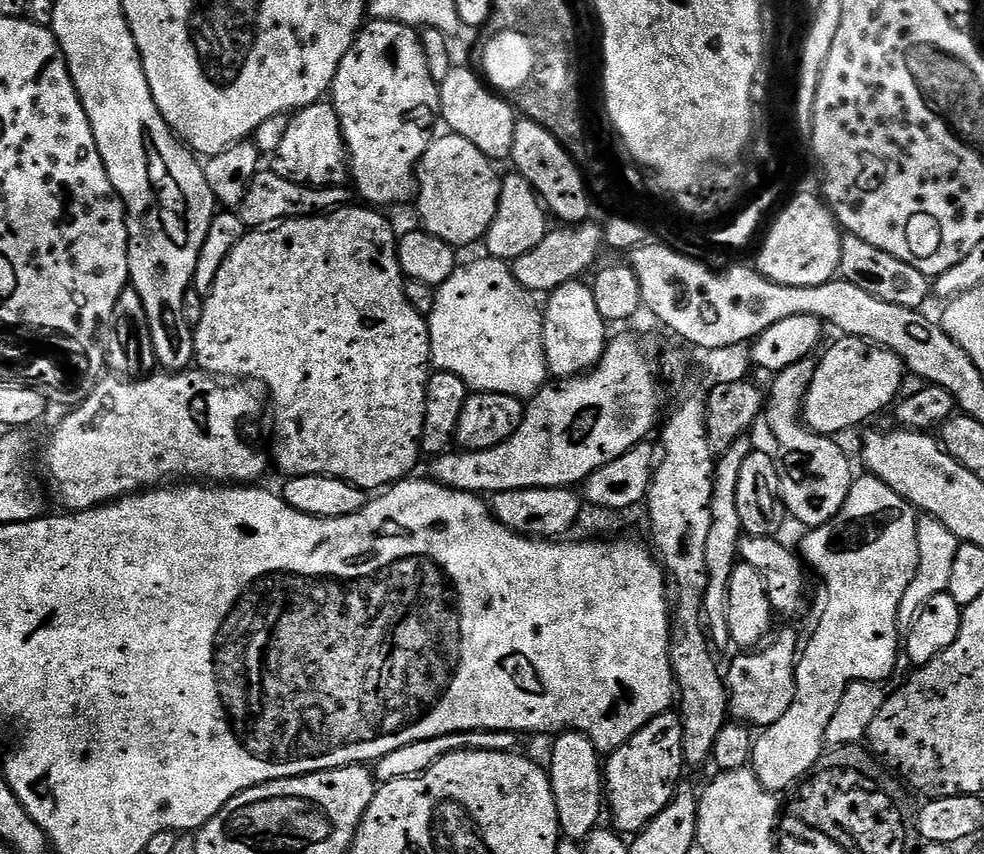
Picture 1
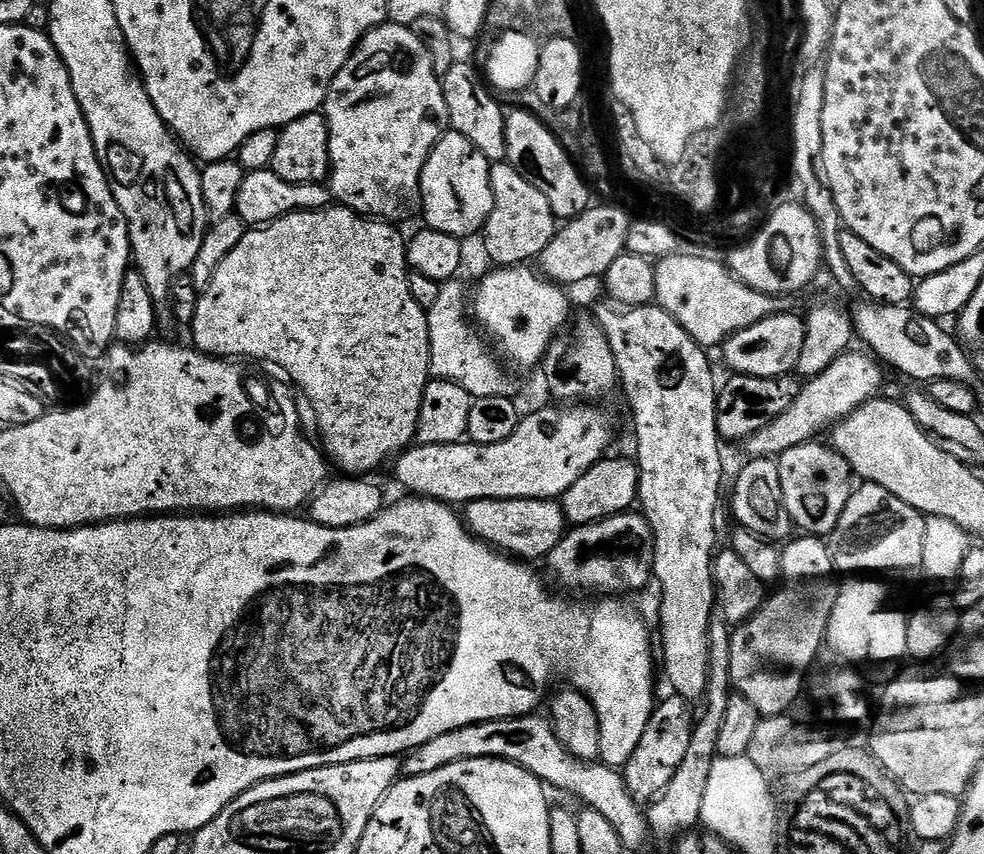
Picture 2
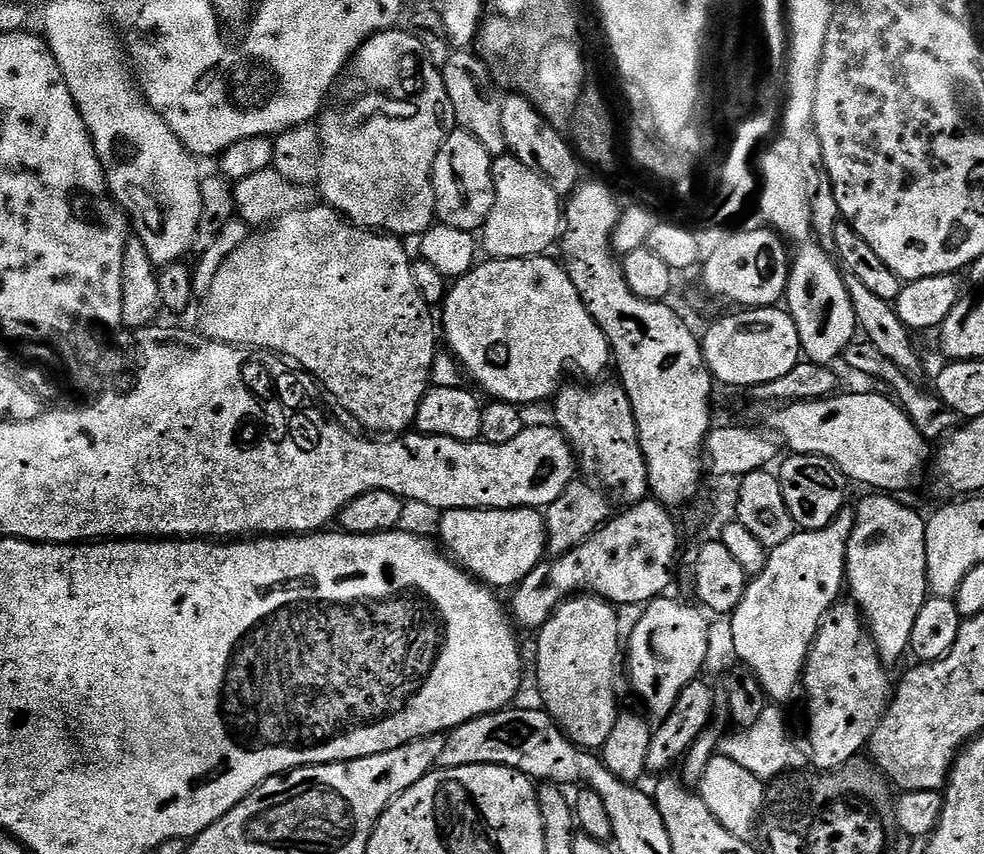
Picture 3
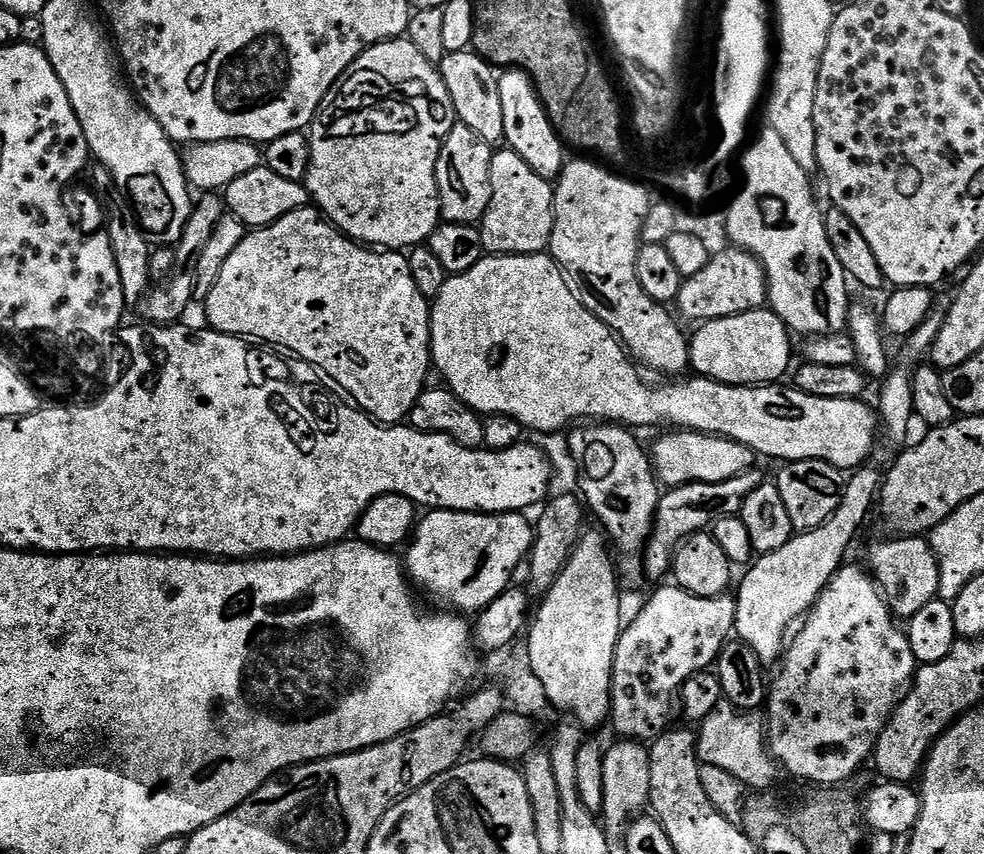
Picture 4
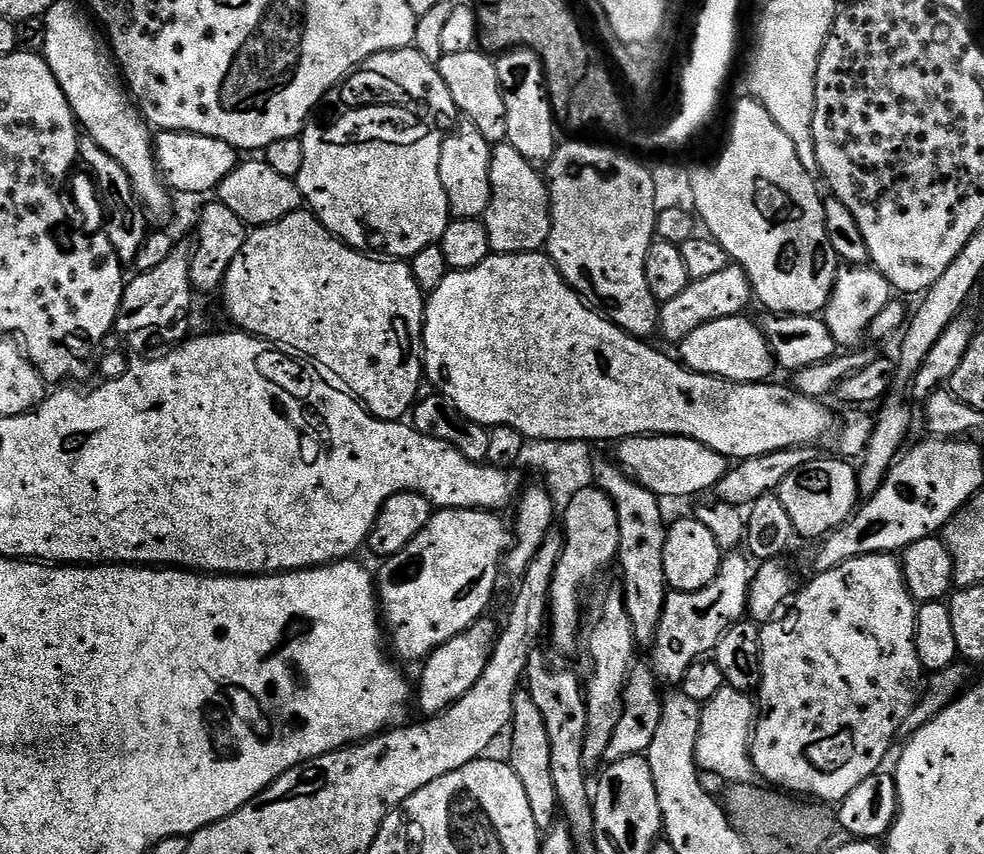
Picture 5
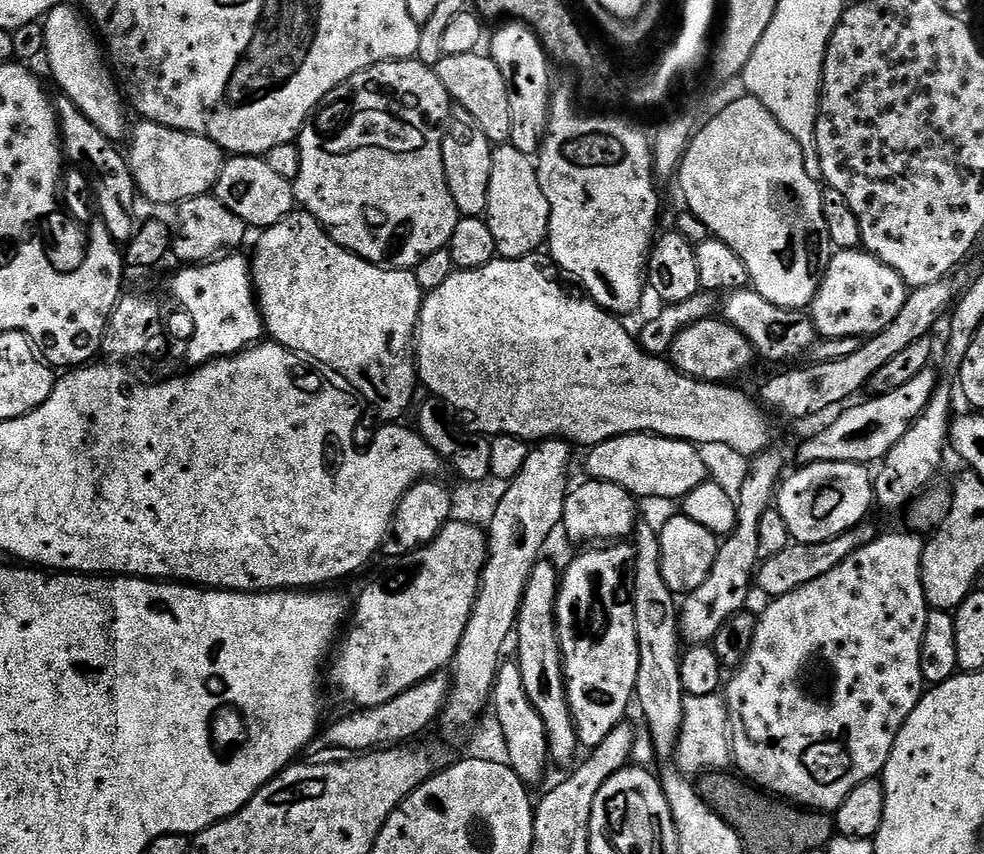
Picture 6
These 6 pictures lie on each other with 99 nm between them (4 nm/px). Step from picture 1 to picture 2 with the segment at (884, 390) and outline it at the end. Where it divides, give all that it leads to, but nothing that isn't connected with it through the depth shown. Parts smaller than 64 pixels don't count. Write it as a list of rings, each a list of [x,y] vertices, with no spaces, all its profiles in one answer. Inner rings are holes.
[[[856,351],[844,352],[834,362],[830,362],[826,370],[811,377],[801,387],[798,398],[790,402],[790,410],[778,414],[774,422],[749,436],[746,441],[749,452],[747,455],[752,458],[779,458],[783,452],[794,446],[815,441],[819,437],[816,435],[824,427],[827,429],[835,425],[854,410],[858,410],[858,406],[862,406],[868,400],[877,399],[881,395],[880,383],[884,380],[883,374],[880,373],[881,365],[877,358],[867,351]]]

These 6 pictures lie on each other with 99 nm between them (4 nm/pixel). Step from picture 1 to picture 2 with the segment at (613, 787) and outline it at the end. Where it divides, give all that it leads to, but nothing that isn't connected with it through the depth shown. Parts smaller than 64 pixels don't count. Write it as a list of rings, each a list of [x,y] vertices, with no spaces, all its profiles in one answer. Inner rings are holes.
[[[669,695],[669,700],[661,699],[656,705],[634,754],[624,763],[622,775],[630,794],[641,802],[651,802],[666,790],[670,778],[674,778],[674,770],[682,763],[686,749],[690,746],[690,738],[694,727],[693,705],[683,696]]]

